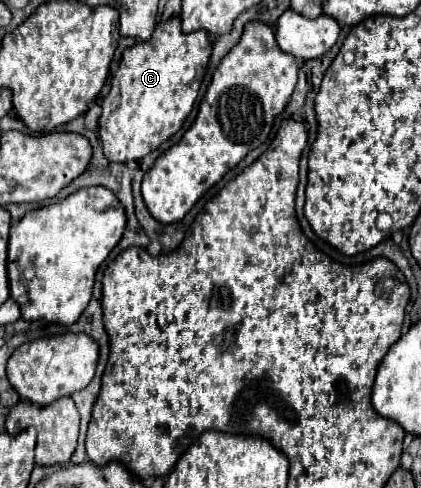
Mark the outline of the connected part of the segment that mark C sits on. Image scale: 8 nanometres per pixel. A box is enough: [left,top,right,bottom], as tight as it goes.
[100,16,212,162]

